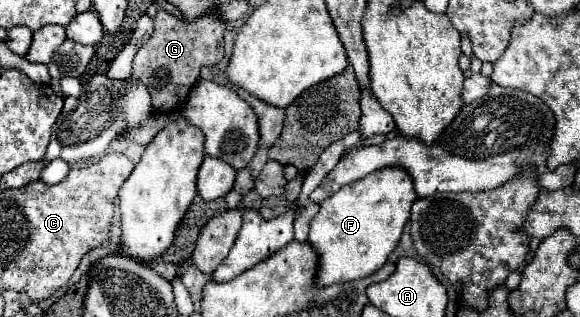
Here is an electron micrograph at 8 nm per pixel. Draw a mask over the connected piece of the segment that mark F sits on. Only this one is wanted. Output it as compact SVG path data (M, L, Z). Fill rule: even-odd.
M401 168L375 170L373 174L351 182L337 190L337 194L325 198L309 228L309 242L321 260L317 282L321 286L331 286L337 282L365 278L379 270L395 250L415 200L417 194L413 190L413 180Z

